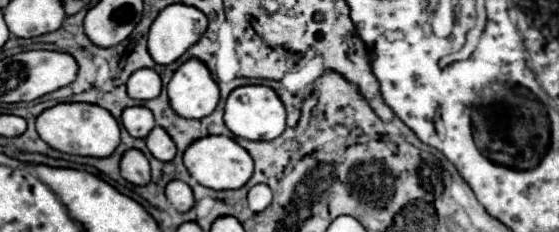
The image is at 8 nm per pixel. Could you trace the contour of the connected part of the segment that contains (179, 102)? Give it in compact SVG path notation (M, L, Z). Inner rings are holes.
M199 59L185 61L167 85L171 109L185 119L203 119L219 103L219 87Z

